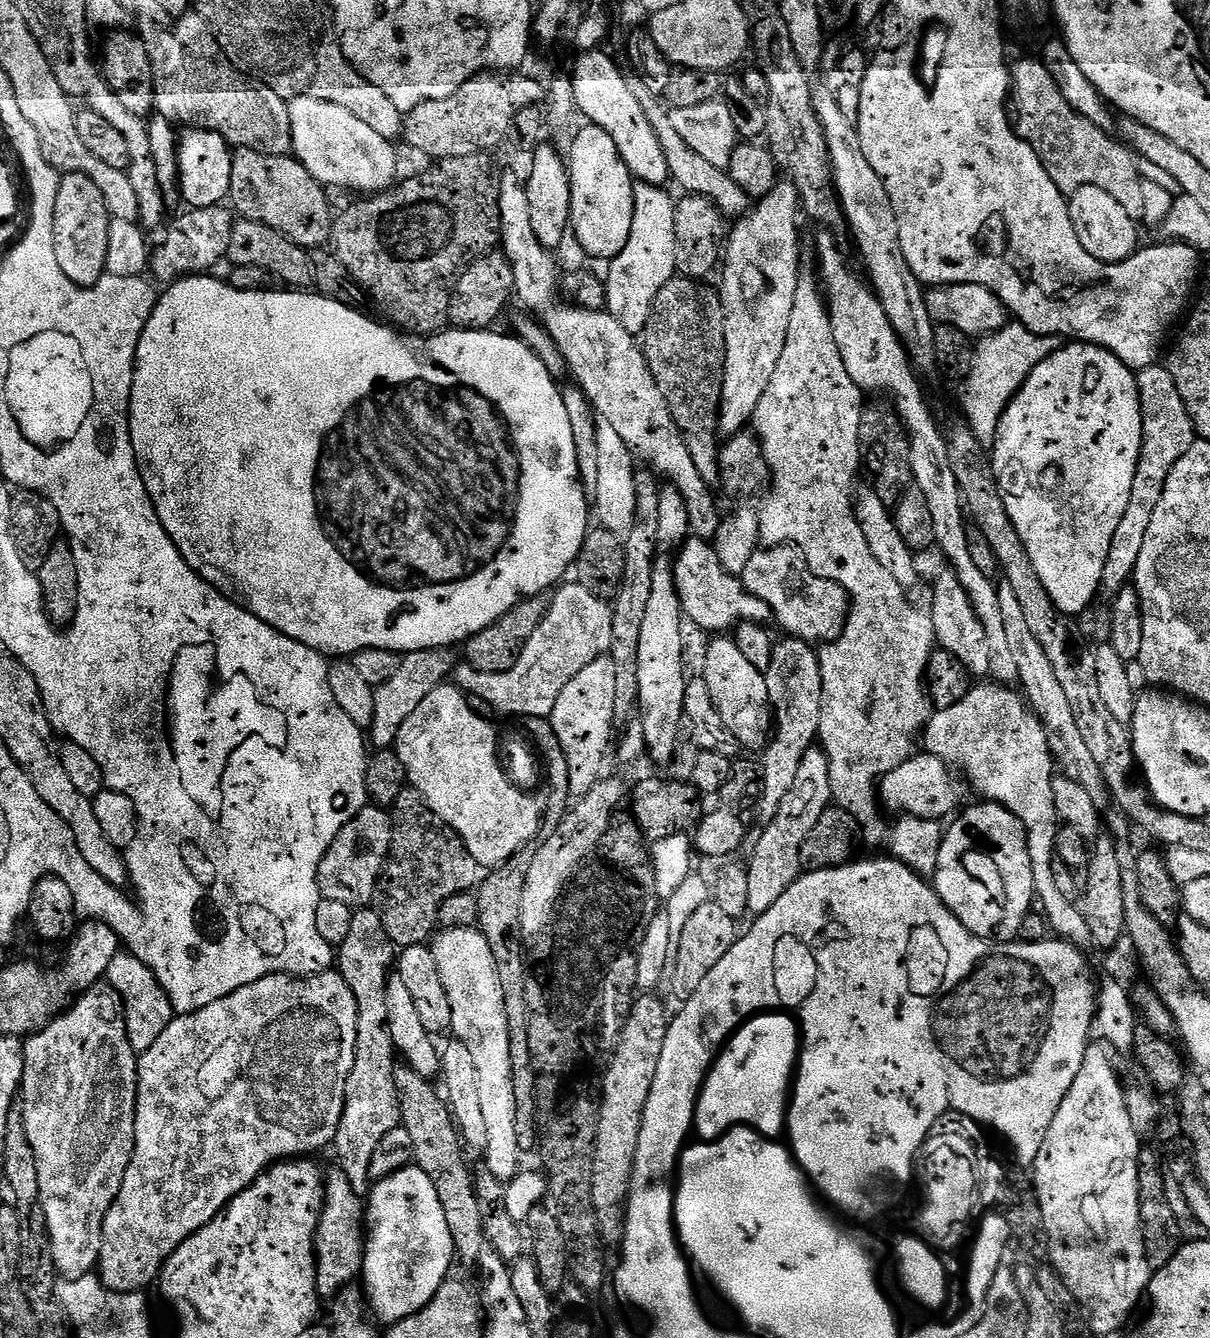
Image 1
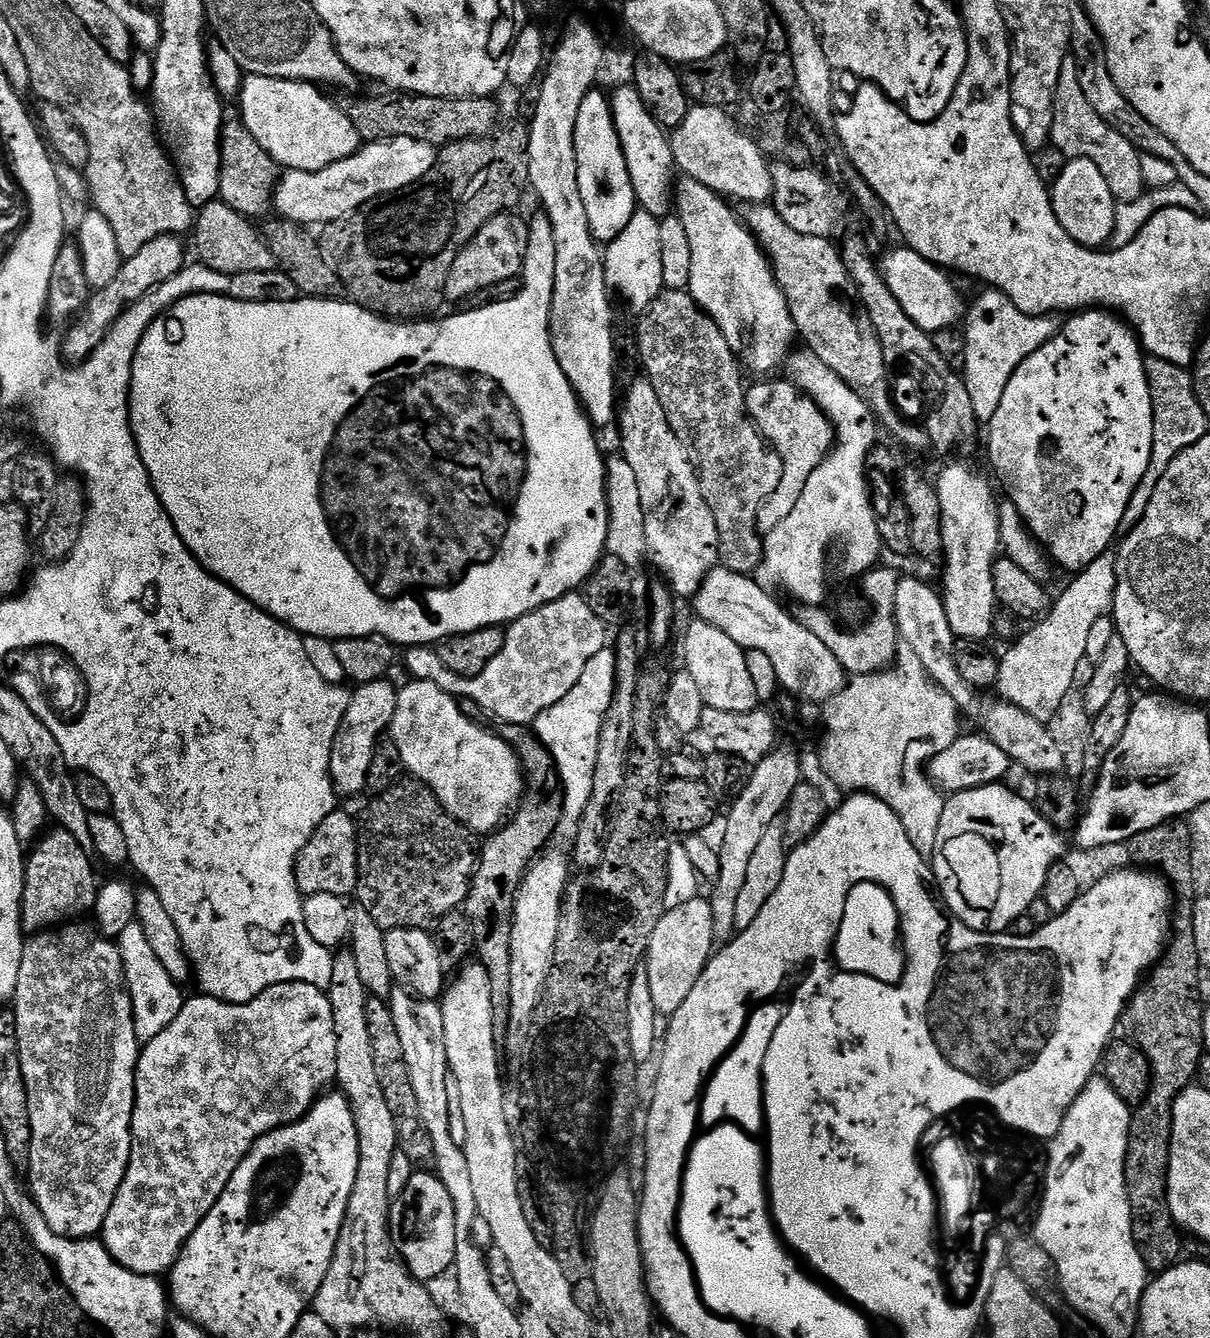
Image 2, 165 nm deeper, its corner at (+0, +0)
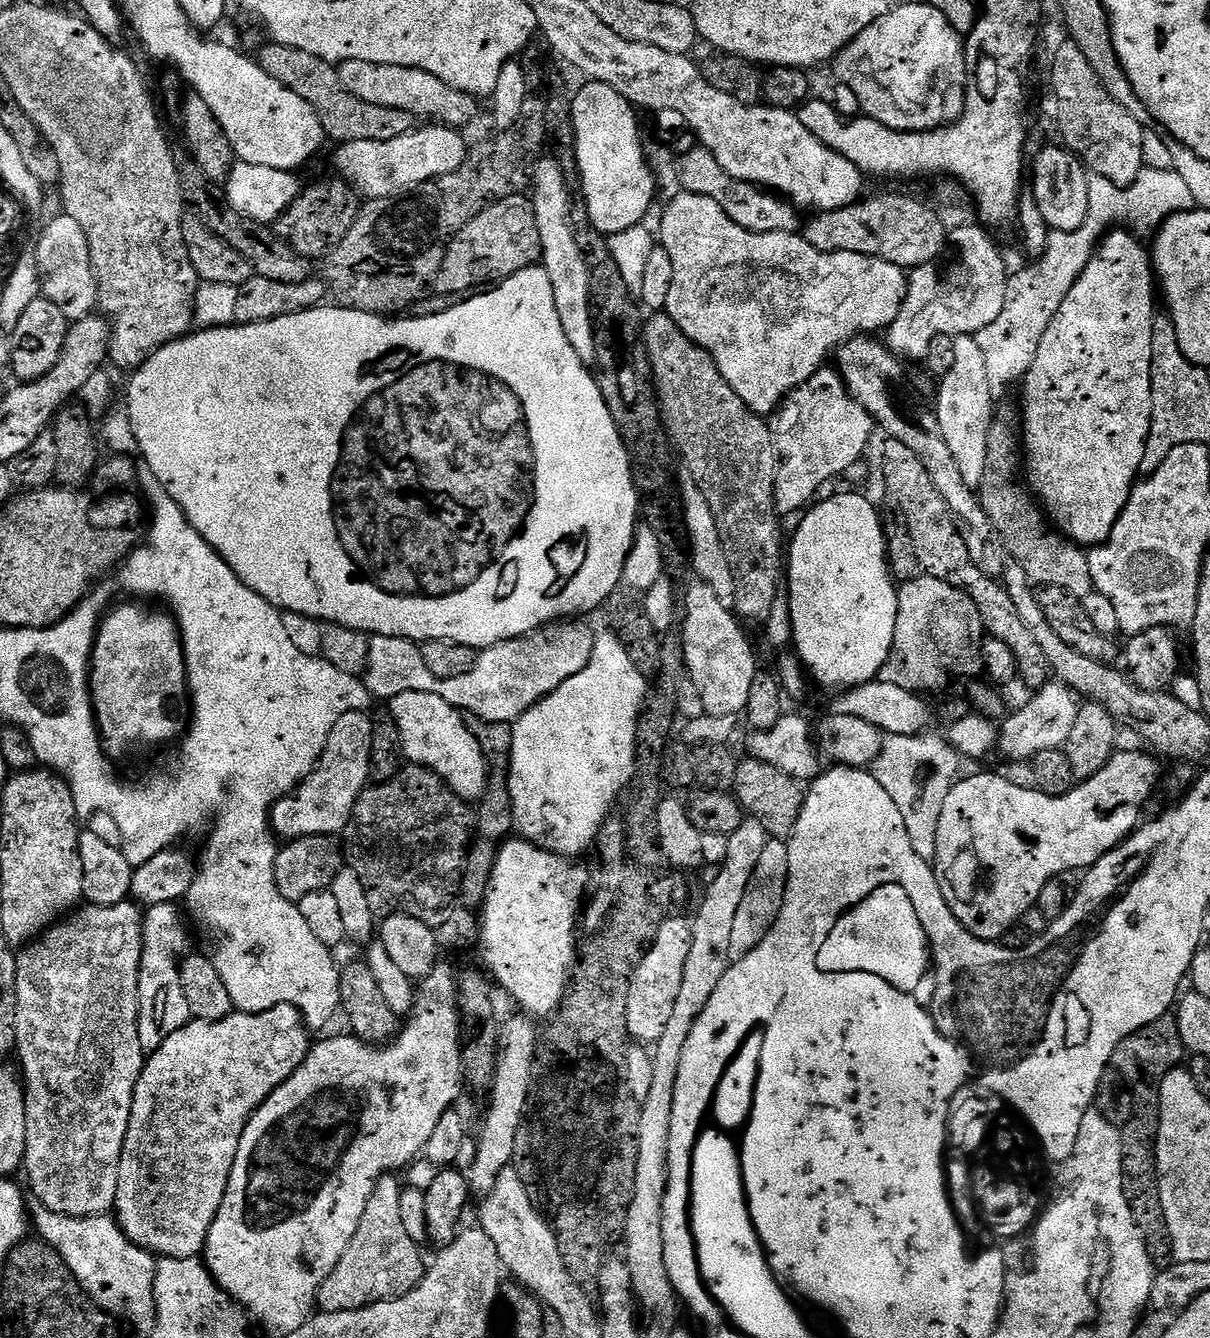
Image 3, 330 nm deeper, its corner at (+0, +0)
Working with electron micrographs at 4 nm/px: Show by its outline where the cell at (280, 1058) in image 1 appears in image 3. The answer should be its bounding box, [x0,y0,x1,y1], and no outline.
[114,1004,310,1260]

